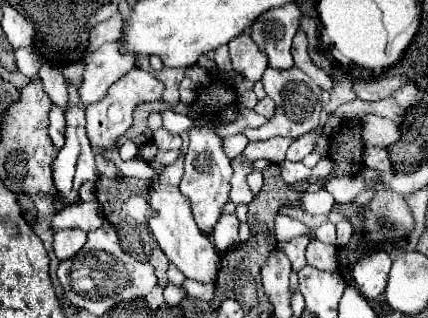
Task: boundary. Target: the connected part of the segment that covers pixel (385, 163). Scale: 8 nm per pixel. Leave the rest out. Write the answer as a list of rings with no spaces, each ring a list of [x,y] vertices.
[[[365,148],[365,152],[363,152],[363,164],[367,168],[379,170],[379,172],[389,172],[391,170],[389,154],[387,154],[385,148]]]

